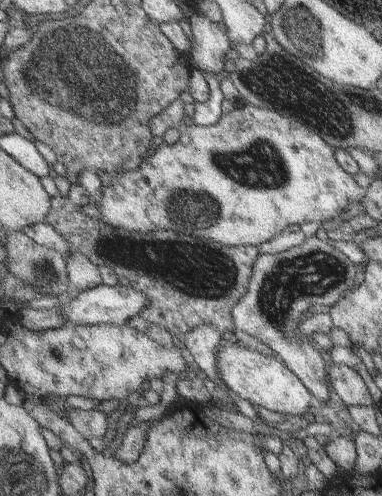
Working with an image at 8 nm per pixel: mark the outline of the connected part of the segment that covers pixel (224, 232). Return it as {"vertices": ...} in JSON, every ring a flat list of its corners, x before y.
{"vertices":[[246,102,244,104,238,103,232,111,222,114,213,125,203,127,193,124,189,128,183,127,180,134,178,142,173,145,162,144,150,158,144,160,138,170,125,171,112,177,111,186,103,187,102,196,97,201,98,204,100,203,100,219,117,229,126,229,130,232,151,232,154,234,158,233,159,230,183,231,184,234,204,237,229,247,248,245,256,247,262,242,268,242,272,236,276,236,280,230,284,230,290,224,298,226,302,222,312,222,313,220,318,224,322,224,338,217,344,212,348,203,354,202,354,200,361,202,363,198,363,188,357,186,351,174,348,174,336,162,334,148,329,143,325,143,324,139,320,138,315,131,304,126,303,123,289,119,287,115,281,115,279,111,255,107]]}

